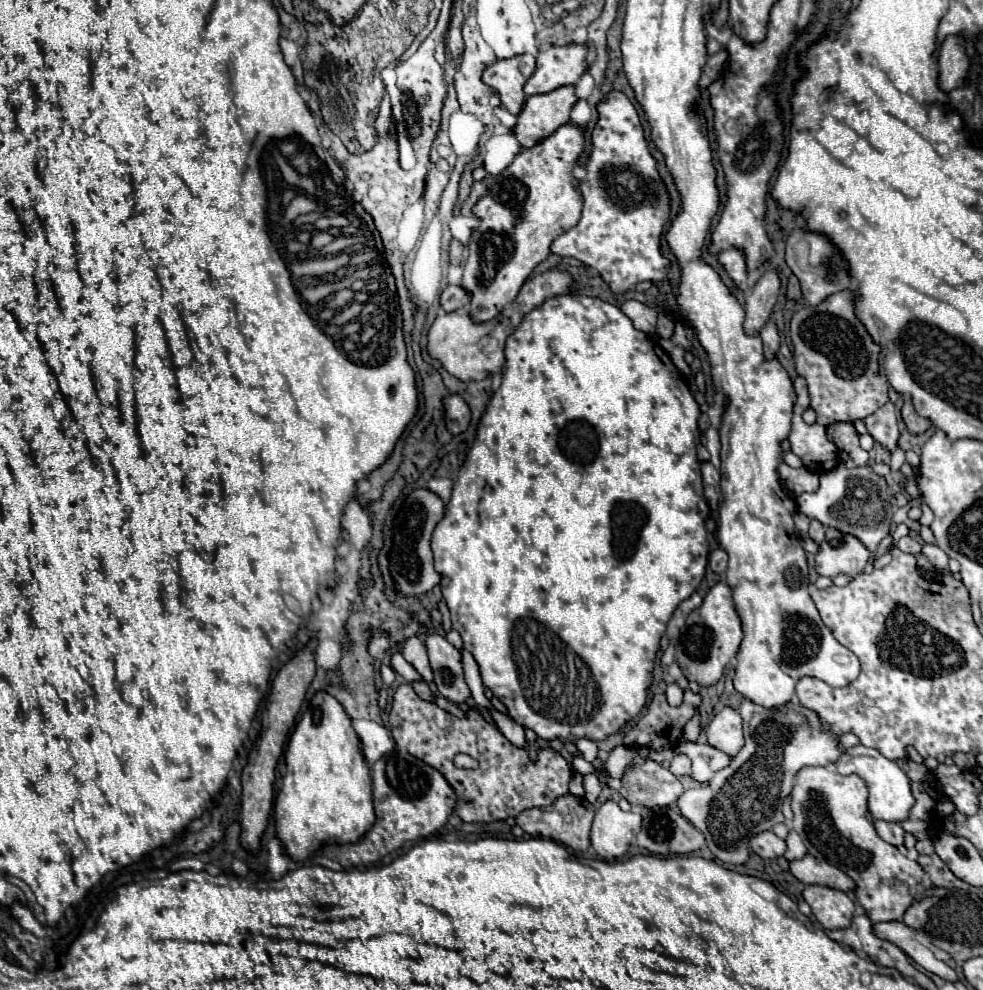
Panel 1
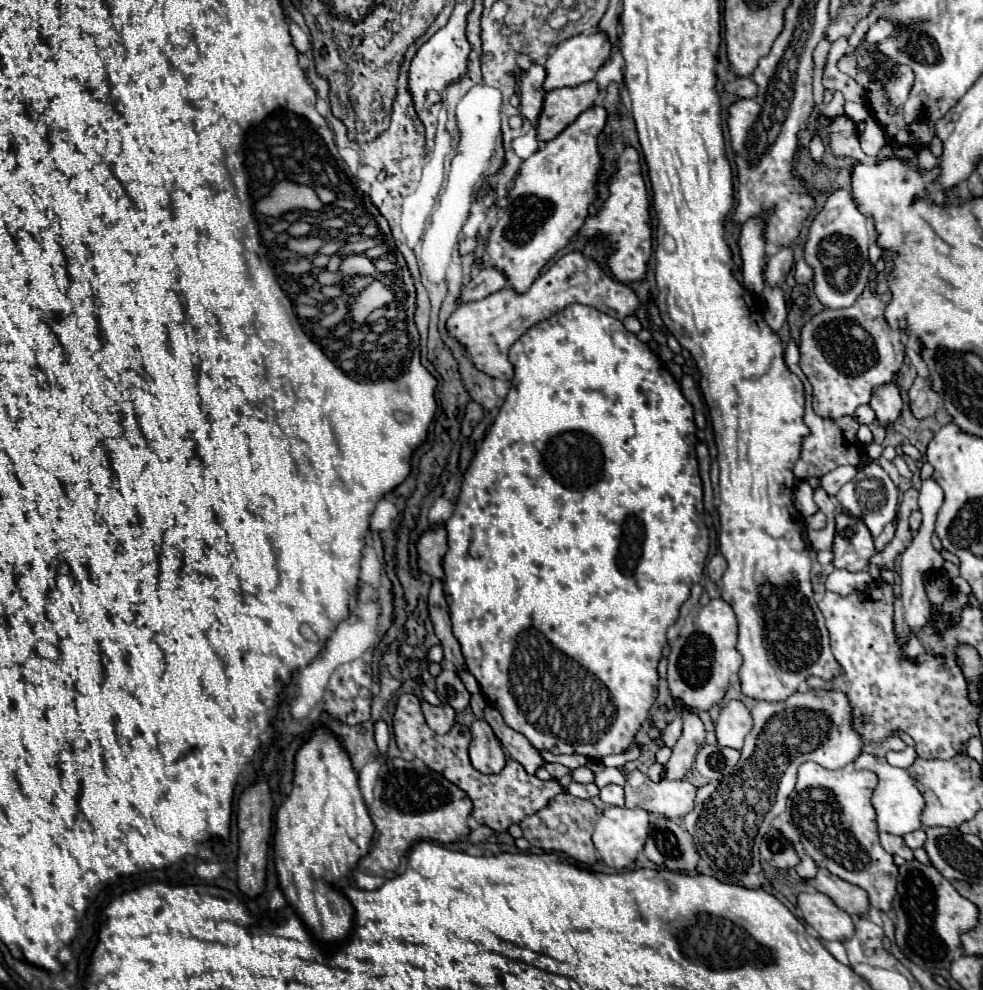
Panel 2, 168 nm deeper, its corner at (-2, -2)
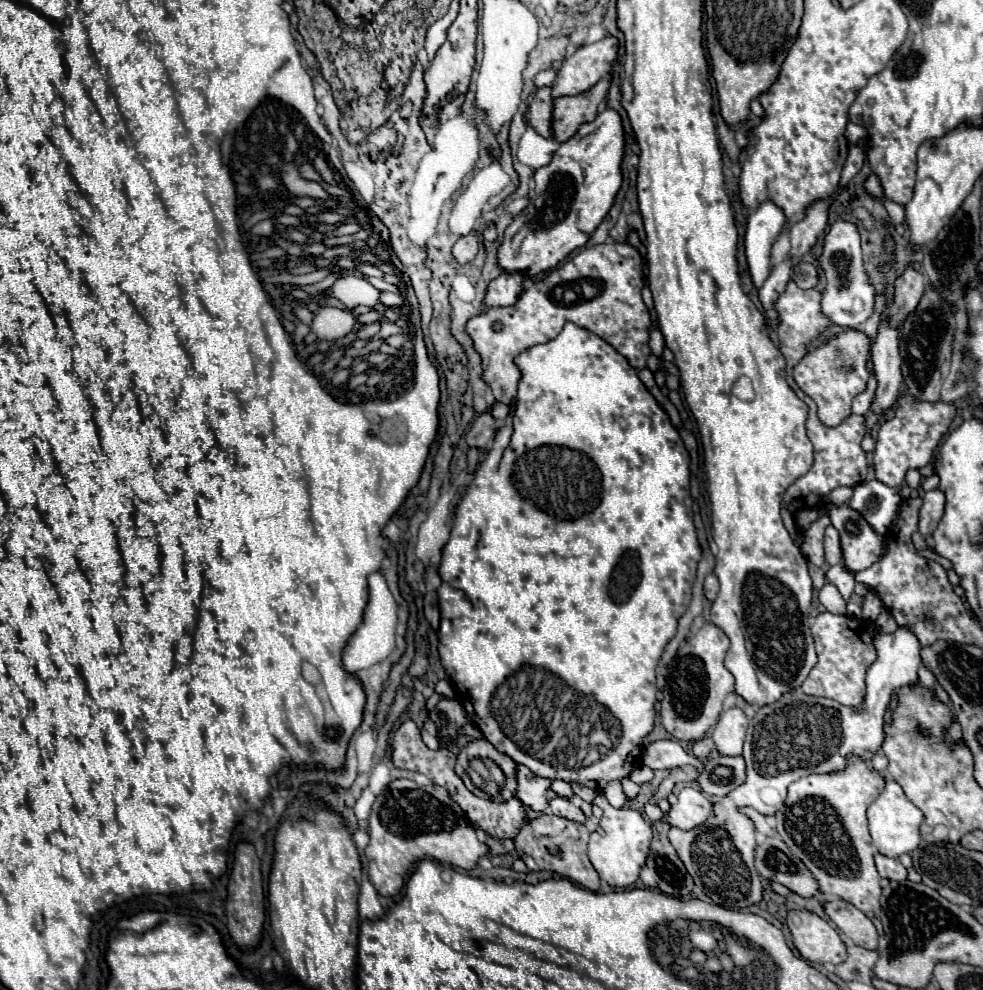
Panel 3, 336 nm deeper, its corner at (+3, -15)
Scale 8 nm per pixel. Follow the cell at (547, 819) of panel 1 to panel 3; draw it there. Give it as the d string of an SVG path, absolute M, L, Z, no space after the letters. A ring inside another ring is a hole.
M542 814L522 826L518 836L514 838L514 844L516 844L516 852L520 854L520 858L528 866L528 870L536 870L536 872L550 870L562 878L568 878L568 880L596 892L600 888L600 878L586 854L588 838L590 838L590 832L584 824L570 822L570 820L558 818L554 814Z

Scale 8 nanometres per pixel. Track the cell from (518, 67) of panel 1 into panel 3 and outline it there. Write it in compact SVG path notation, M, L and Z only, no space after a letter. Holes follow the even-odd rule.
M542 88L532 96L532 102L528 106L528 124L540 132L544 138L552 138L552 108L554 108L554 98L550 88Z

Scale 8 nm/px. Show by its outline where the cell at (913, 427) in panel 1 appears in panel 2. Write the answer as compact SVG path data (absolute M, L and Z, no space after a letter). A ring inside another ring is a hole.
M923 377L915 379L913 387L909 389L909 407L917 419L927 419L927 417L935 415L935 411L939 407L939 399L937 399L937 395L933 395L927 379L923 379Z

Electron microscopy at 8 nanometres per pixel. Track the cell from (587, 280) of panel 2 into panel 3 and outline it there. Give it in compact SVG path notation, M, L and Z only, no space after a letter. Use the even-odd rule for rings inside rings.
M598 244L580 250L560 268L524 290L514 306L488 308L466 324L474 348L482 356L484 380L492 388L496 402L512 404L520 380L514 358L530 346L556 338L566 322L586 328L618 350L636 370L646 368L650 356L650 314L642 302L642 258L630 244Z

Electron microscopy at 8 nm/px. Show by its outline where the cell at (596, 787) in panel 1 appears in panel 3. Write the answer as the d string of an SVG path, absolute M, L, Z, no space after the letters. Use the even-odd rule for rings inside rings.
M554 798L550 802L550 812L556 814L556 816L560 816L560 818L574 820L578 824L584 824L586 822L586 816L582 814L582 810L576 804L572 804L568 798Z

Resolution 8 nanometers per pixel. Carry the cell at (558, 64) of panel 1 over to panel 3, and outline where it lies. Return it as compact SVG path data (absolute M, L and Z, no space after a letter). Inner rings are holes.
M606 36L600 42L580 46L566 58L558 70L552 96L576 96L592 88L600 78L608 76L618 60L618 38Z

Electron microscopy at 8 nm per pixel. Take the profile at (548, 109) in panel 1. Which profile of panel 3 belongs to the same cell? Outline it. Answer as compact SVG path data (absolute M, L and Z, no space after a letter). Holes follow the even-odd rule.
M602 78L596 86L592 86L590 90L578 96L556 98L554 100L554 120L552 120L554 138L558 142L566 142L576 134L576 130L582 124L592 122L598 114L598 104L608 94L608 88L610 88L610 80Z

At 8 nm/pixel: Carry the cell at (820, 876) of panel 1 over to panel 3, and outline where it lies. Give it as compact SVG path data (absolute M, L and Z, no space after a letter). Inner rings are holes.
M830 900L824 906L826 916L844 932L848 934L858 946L866 950L878 950L878 932L870 918L864 916L858 908L844 900Z

